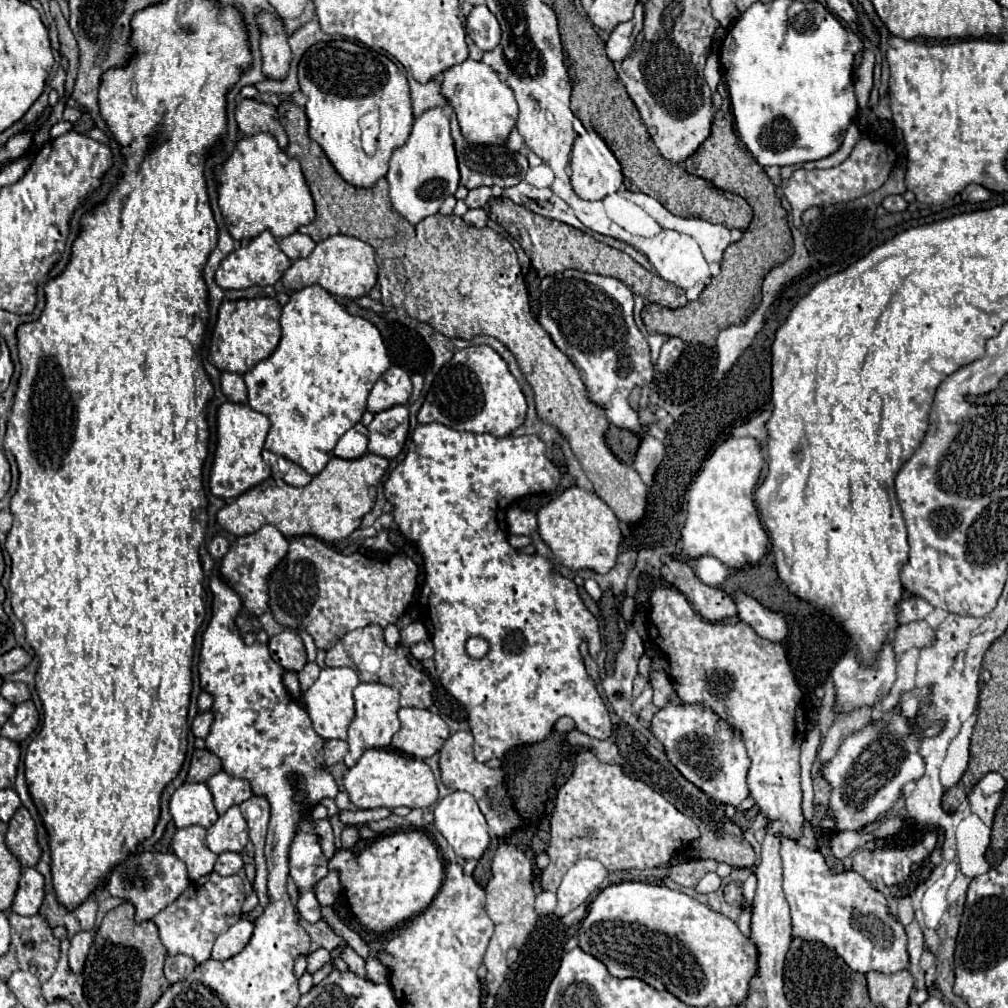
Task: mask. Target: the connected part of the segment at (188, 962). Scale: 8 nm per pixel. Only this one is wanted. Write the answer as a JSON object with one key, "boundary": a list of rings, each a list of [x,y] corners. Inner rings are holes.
{"boundary":[[[174,955],[174,957],[166,957],[166,965],[164,965],[164,975],[168,979],[168,983],[176,983],[186,979],[192,971],[194,971],[196,963],[194,959],[186,957],[186,955]]]}

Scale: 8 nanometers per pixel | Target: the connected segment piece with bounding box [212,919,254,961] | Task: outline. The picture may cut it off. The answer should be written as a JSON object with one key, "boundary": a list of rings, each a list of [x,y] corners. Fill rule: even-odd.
{"boundary":[[[240,919],[238,923],[234,923],[226,933],[222,933],[216,939],[214,949],[212,949],[212,959],[224,961],[224,959],[234,957],[236,953],[240,953],[246,947],[252,933],[254,933],[254,923],[248,919]]]}

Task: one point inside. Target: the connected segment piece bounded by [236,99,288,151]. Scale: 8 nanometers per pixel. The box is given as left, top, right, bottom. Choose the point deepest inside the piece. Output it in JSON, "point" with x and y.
{"point":[253,116]}

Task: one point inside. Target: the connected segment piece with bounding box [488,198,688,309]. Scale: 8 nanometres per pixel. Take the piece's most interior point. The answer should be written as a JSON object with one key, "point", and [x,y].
{"point":[553,247]}

